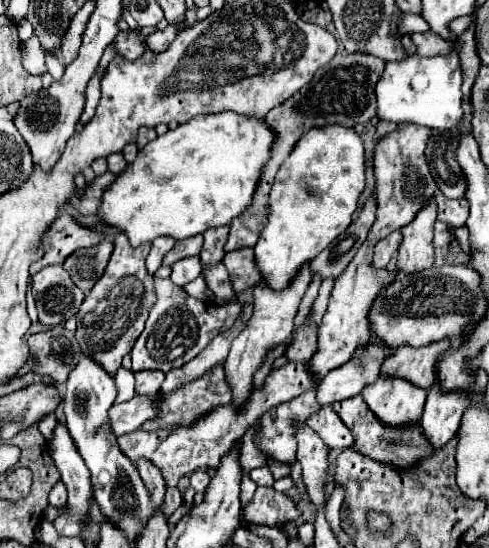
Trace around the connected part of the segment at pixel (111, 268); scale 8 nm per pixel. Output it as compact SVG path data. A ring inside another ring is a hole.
M118 232L114 236L114 252L110 256L104 276L84 298L76 314L78 320L76 340L82 348L82 354L98 362L110 376L118 372L118 368L122 366L122 358L130 354L136 338L144 330L148 312L156 302L154 278L148 276L144 268L150 248L152 248L150 244L134 248L124 236L124 232Z

